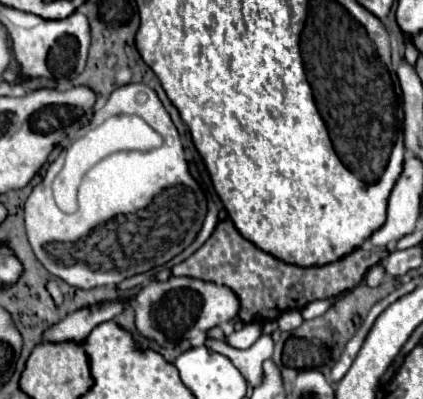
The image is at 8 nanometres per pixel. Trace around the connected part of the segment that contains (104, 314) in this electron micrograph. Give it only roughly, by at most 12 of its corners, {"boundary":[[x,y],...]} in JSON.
{"boundary":[[121,302],[77,310],[45,332],[45,340],[85,340],[113,320]]}

